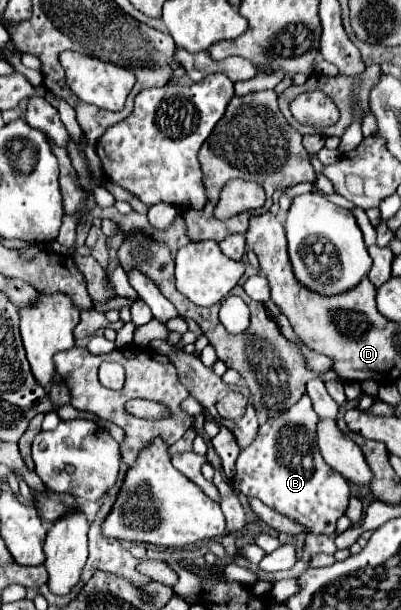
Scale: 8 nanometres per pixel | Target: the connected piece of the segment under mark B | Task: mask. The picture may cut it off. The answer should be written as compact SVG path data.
M303 396L287 412L267 418L251 446L241 450L233 484L245 496L259 498L263 504L307 526L313 534L333 534L335 522L345 514L351 492L347 480L319 452L317 422L319 416L309 396Z

